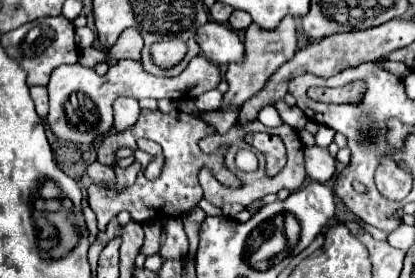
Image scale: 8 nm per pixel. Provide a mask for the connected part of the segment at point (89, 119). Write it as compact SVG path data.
M196 55L184 73L178 77L156 77L142 69L140 61L118 61L114 63L104 77L96 75L94 69L86 69L80 63L74 65L62 65L54 69L50 83L48 83L48 95L50 95L50 113L46 117L48 127L52 133L60 139L72 141L72 143L92 143L98 137L106 135L112 129L114 117L112 117L112 103L118 97L152 97L152 99L172 99L182 101L186 97L196 97L196 93L206 93L218 87L222 81L220 67L210 63L204 55Z

